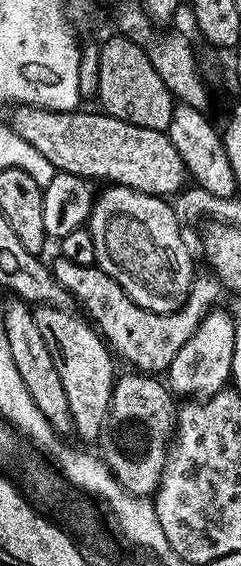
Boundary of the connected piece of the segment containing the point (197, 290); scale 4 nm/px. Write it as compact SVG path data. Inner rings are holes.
M63 259L57 260L58 263L51 264L51 274L54 281L61 290L65 289L72 297L80 300L79 308L86 314L87 320L98 330L101 337L108 342L113 354L119 355L126 362L133 366L138 361L144 361L144 353L136 353L136 349L144 349L144 333L152 335L158 345L156 349L156 365L148 365L148 373L156 375L165 372L170 368L172 360L184 348L186 342L192 338L195 329L202 323L205 316L213 311L217 304L216 296L220 293L220 285L212 277L197 276L192 282L192 290L189 291L185 301L170 313L146 312L144 308L138 308L127 292L111 277L108 273L96 269L95 264L75 265L72 261ZM88 312L88 313L87 313ZM132 345L132 349L128 349Z

